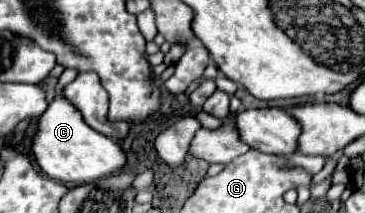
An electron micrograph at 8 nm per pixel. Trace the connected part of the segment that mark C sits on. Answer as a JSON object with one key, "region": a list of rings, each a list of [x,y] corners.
{"region":[[[65,68],[65,72],[59,78],[59,84],[57,84],[55,100],[49,104],[49,108],[41,116],[37,134],[33,138],[33,156],[35,156],[37,164],[41,166],[41,170],[47,176],[61,180],[65,184],[95,182],[109,174],[121,172],[127,164],[127,154],[121,148],[121,144],[101,132],[95,132],[91,126],[87,126],[85,120],[81,118],[81,112],[63,98],[63,94],[61,94],[63,86],[67,82],[75,80],[77,74],[79,72],[75,68]]]}

